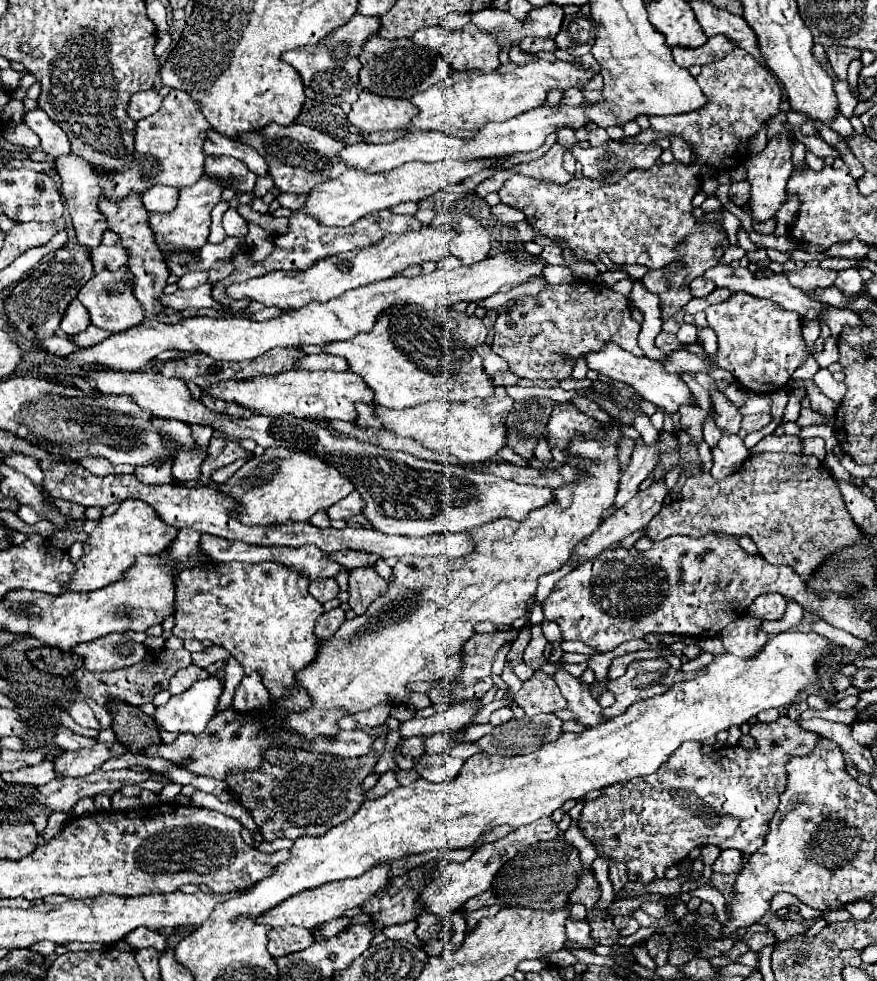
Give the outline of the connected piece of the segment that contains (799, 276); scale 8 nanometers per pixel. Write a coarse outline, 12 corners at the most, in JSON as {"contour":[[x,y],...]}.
{"contour":[[803,267],[785,273],[801,291],[831,287],[839,275],[835,269]]}

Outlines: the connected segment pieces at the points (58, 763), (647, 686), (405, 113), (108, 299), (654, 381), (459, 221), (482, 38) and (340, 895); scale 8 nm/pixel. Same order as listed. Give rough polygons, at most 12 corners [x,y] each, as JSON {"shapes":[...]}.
{"shapes":[[[95,743],[65,751],[53,765],[61,775],[83,777],[127,751],[121,743]],[[663,657],[633,661],[623,677],[607,683],[617,703],[605,719],[625,713],[641,699],[663,695],[694,678]],[[361,91],[347,117],[357,129],[407,131],[411,101]],[[95,273],[77,299],[91,323],[127,331],[145,321],[133,281]],[[607,343],[589,369],[631,385],[665,413],[697,405],[679,375]],[[465,213],[435,215],[459,229],[449,253],[463,265],[489,255],[489,231]],[[473,23],[439,51],[455,71],[491,73],[497,41]],[[389,865],[361,879],[301,891],[261,915],[271,927],[313,929],[385,889]]]}

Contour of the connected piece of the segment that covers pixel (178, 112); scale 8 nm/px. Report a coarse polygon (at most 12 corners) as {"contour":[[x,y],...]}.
{"contour":[[185,91],[137,121],[129,167],[55,159],[77,241],[109,229],[101,197],[201,179],[211,127]]}

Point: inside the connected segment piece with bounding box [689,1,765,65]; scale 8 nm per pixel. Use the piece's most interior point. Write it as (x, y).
(714, 21)

